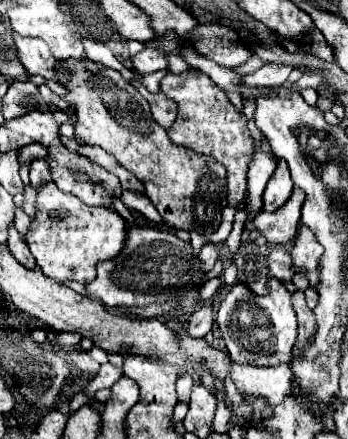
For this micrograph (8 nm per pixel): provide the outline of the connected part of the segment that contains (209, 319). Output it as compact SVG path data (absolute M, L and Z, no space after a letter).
M204 305L202 309L198 309L198 313L190 315L186 331L190 337L204 337L206 333L212 331L212 325L214 325L214 309L210 305Z

